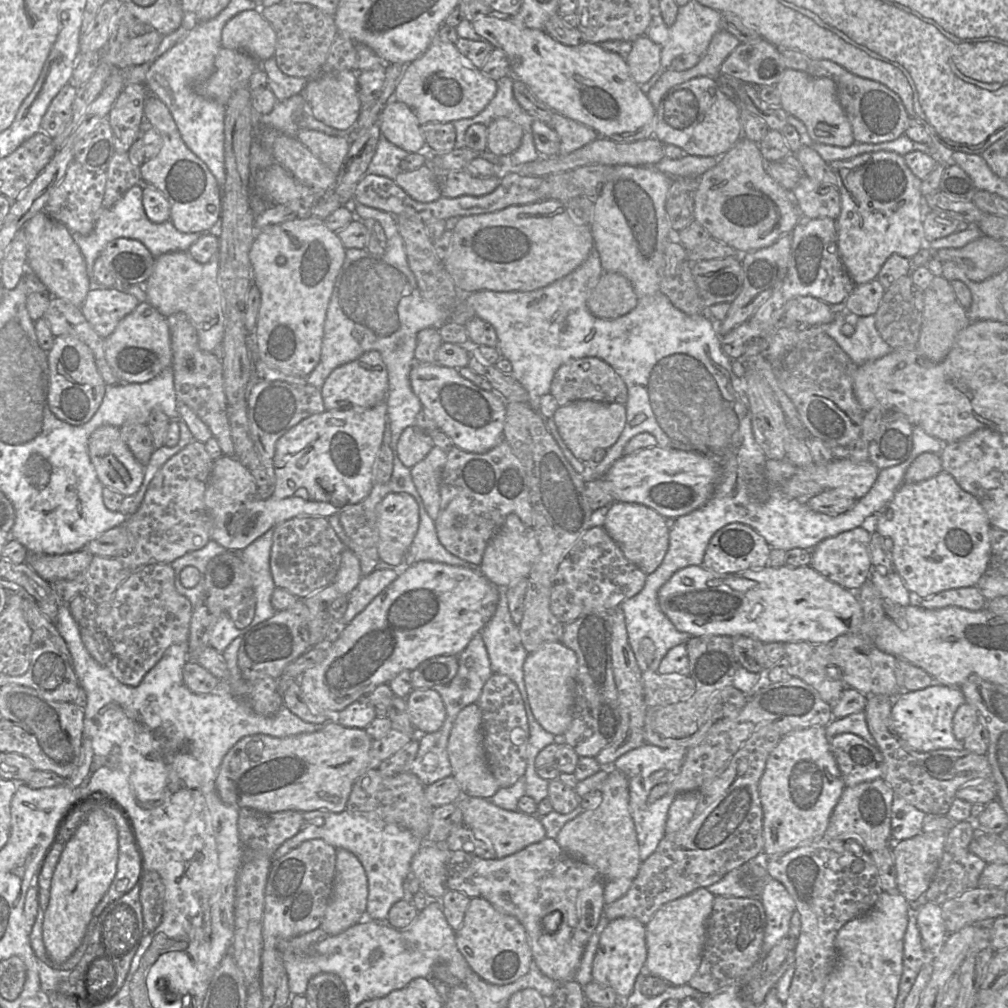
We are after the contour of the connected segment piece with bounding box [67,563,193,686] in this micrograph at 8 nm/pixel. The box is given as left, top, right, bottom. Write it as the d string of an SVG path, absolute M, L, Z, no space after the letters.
M149 564L128 577L117 590L110 588L110 598L100 590L94 598L85 593L75 596L67 605L80 628L86 628L102 654L102 665L122 684L138 686L146 674L160 661L173 644L188 642L193 606L190 600L178 593L175 572L171 564Z

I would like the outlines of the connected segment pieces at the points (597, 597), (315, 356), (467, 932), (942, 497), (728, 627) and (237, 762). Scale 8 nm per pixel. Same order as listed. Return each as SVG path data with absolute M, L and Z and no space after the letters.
M591 527L577 540L560 563L552 583L550 610L563 624L592 611L611 608L638 594L647 574L630 562L603 527Z
M312 215L258 232L249 252L253 284L261 294L255 331L260 359L289 374L308 376L321 358L324 323L346 248L325 221Z
M471 898L463 923L455 932L455 942L471 969L491 984L511 984L527 974L534 964L522 924L484 898Z
M946 471L920 482L902 482L892 500L876 514L876 532L885 538L894 571L908 592L921 597L952 588L975 586L988 565L990 528L989 519L980 502L963 490Z
M692 565L677 571L659 589L658 602L676 629L691 637L746 636L762 643L832 643L837 637L856 631L863 616L859 601L848 589L828 580L810 566L767 566L732 575L719 575L702 566Z
M332 720L318 731L285 738L254 734L239 740L224 756L220 765L216 790L220 799L238 809L275 813L287 810L308 812L326 810L340 813L346 804L355 781L367 770L374 768L370 758L373 739L364 729L344 727Z

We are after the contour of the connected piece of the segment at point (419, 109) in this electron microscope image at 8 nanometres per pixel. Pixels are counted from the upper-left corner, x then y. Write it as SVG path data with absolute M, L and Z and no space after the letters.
M435 39L422 56L418 57L416 60L412 61L406 66L402 78L396 87L395 99L405 103L414 112L420 125L424 125L427 123L453 123L457 120L473 118L477 116L488 106L488 104L495 97L498 85L496 81L486 76L481 70L466 62L467 60L459 52L454 43Z

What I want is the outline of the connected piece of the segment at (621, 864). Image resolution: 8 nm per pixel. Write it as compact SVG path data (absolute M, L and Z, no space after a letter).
M609 767L608 775L601 786L603 799L601 804L592 810L585 810L574 819L568 821L559 831L556 842L571 857L594 867L604 882L604 901L613 904L624 896L638 874L642 860L639 855L639 843L635 823L629 804L629 779L620 770Z

